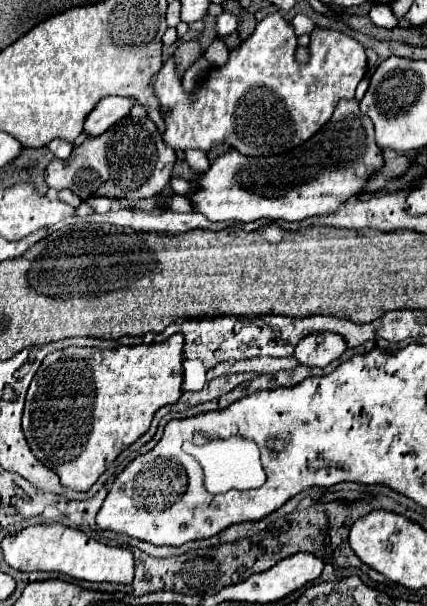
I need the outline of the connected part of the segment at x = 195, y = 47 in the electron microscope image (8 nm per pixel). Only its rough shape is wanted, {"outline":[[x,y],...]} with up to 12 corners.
{"outline":[[199,41],[175,49],[177,69],[185,71],[201,57]]}

